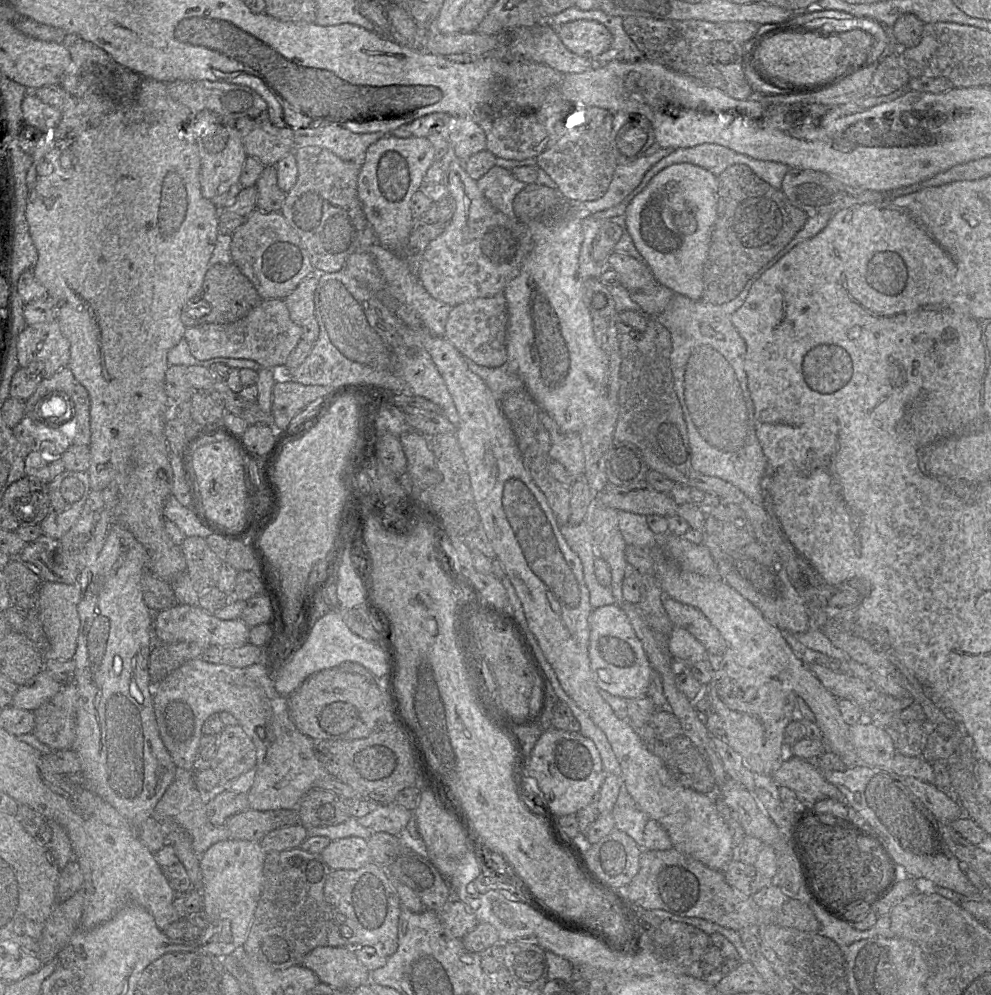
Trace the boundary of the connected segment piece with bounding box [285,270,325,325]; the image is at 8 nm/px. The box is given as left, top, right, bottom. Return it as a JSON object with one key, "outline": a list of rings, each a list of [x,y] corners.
{"outline":[[[314,271],[305,277],[300,284],[293,290],[286,298],[285,303],[289,310],[291,319],[299,324],[302,325],[304,321],[312,318],[315,316],[315,303],[314,303],[314,295],[317,288],[317,283],[320,278],[320,273],[325,272],[318,272]]]}

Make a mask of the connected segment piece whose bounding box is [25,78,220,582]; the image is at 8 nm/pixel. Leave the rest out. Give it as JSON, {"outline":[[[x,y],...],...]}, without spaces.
{"outline":[[[150,78],[142,79],[134,101],[127,107],[121,107],[99,93],[97,89],[87,90],[84,94],[76,94],[68,99],[68,107],[62,110],[62,120],[53,131],[53,142],[56,147],[46,153],[39,162],[33,161],[27,174],[28,201],[25,215],[31,238],[38,251],[38,261],[32,270],[48,294],[59,303],[58,323],[70,344],[67,367],[87,390],[90,399],[90,466],[87,471],[90,488],[101,491],[108,485],[117,486],[118,504],[113,511],[113,521],[129,530],[144,546],[148,553],[148,570],[166,582],[171,582],[187,569],[180,546],[170,540],[164,527],[163,510],[166,500],[172,495],[173,484],[170,452],[164,434],[164,426],[171,411],[171,402],[165,391],[165,374],[169,367],[167,356],[184,338],[186,327],[181,321],[182,308],[201,291],[210,267],[209,260],[220,234],[220,210],[203,196],[201,190],[201,161],[193,133],[194,118],[195,114],[188,107],[168,95],[167,83]]]}

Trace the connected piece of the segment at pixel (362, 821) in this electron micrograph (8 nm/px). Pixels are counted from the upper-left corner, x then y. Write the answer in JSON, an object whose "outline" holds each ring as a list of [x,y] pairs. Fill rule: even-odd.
{"outline":[[[396,802],[388,805],[375,805],[375,808],[365,816],[357,818],[360,825],[374,832],[385,832],[400,836],[413,815],[413,811],[401,807]]]}

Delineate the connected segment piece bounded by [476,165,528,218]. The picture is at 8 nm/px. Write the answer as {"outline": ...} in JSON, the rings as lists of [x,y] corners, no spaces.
{"outline":[[[497,165],[476,181],[478,188],[492,206],[509,218],[516,218],[514,199],[528,184],[517,180],[511,170]]]}

